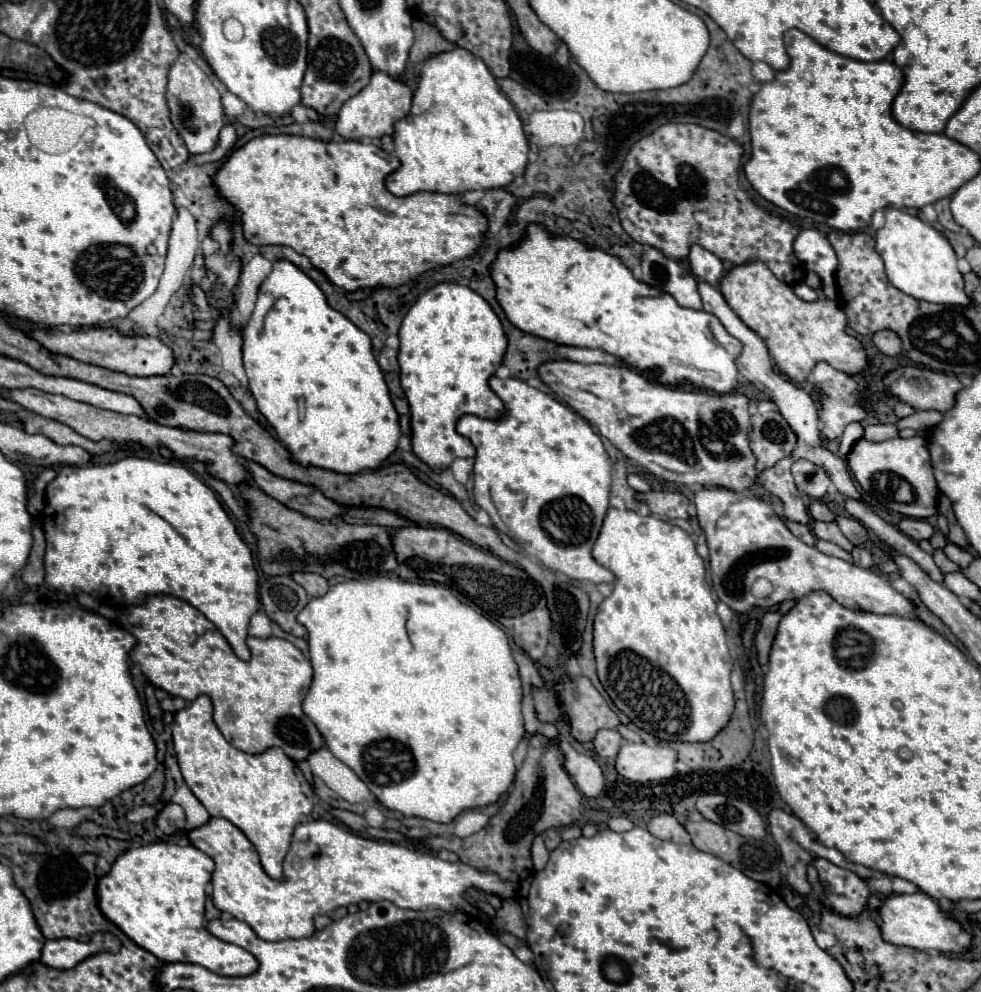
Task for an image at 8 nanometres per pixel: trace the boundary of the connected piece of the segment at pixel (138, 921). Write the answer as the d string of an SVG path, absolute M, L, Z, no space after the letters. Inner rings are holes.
M155 842L149 846L139 846L123 852L113 864L111 870L99 878L97 884L97 902L103 916L119 926L137 946L155 954L163 962L189 962L199 964L219 976L247 976L257 970L257 960L253 954L241 946L223 942L207 932L203 926L205 920L205 886L211 880L215 862L193 846L177 846Z

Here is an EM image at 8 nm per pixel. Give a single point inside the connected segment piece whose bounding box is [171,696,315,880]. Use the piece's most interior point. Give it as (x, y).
(264, 795)

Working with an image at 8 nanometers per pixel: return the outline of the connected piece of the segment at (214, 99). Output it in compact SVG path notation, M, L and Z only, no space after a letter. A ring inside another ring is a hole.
M181 52L175 64L169 70L167 84L167 104L171 110L171 122L185 140L185 146L191 154L211 152L217 144L219 130L225 124L225 114L221 106L221 96L209 76L185 54Z

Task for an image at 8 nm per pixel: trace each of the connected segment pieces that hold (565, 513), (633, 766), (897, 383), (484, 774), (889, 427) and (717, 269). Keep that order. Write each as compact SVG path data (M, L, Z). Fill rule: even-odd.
M493 376L493 378L489 380L489 386L491 386L491 390L503 400L506 409L505 416L500 420L483 420L483 418L475 418L473 415L466 414L457 422L457 432L459 432L461 436L469 438L471 444L475 446L475 450L477 450L475 460L473 458L473 466L475 462L475 468L473 468L473 472L469 474L469 478L473 474L473 480L475 480L475 488L473 488L475 502L479 504L479 508L483 508L483 510L491 516L491 520L493 520L493 524L495 524L495 528L497 528L499 532L507 534L507 536L509 536L511 540L515 540L523 550L527 550L528 557L537 556L537 558L539 558L539 561L536 559L538 564L547 566L547 568L553 571L557 570L557 572L561 572L561 574L565 574L565 576L569 576L569 578L573 578L573 580L585 580L585 582L593 582L593 584L599 584L599 582L613 584L613 582L615 582L613 572L609 572L605 566L597 564L597 562L593 560L593 556L591 556L591 548L593 548L593 544L595 544L595 540L597 540L597 534L599 534L599 530L601 530L605 512L607 512L607 508L609 508L609 490L611 490L611 460L609 460L609 456L607 456L607 452L605 452L605 448L603 448L601 438L595 434L595 430L591 428L591 424L589 424L587 420L583 420L575 410L563 406L561 402L557 402L555 398L551 398L549 394L545 394L545 392L541 392L541 390L537 390L537 388L533 388L533 386L529 386L529 384L525 384L525 382L519 380L519 378L501 380L501 378Z
M625 742L615 760L615 770L631 782L657 782L677 774L677 752L667 746Z
M901 366L883 378L887 392L915 410L947 412L955 404L955 394L963 384L949 374L923 366Z
M379 574L379 576L371 576L371 578L351 579L344 576L332 578L341 578L341 580L335 584L329 584L329 590L325 596L311 598L309 604L297 616L297 622L303 624L309 634L309 640L307 640L309 642L309 660L313 666L311 690L307 692L305 700L303 700L303 712L313 720L313 724L321 732L325 746L333 752L335 758L339 758L343 764L347 764L367 784L367 788L373 792L373 796L385 808L397 810L403 816L417 816L417 818L427 818L433 822L449 824L463 810L481 808L481 806L497 802L497 798L507 792L507 788L511 786L511 782L515 778L513 752L525 732L523 714L521 714L521 698L523 698L521 680L519 680L517 664L511 656L509 640L507 640L502 626L496 621L485 618L483 612L478 608L476 610L465 600L462 601L459 593L445 584L426 581L403 582L398 577L388 577L387 574ZM403 636L407 636L411 640L409 648L403 648ZM433 656L435 656L437 664L433 664L433 662L429 664L429 660L433 660ZM433 700L435 700L435 720L429 720L429 712L433 710Z
M873 424L873 426L865 426L865 432L863 432L863 438L871 440L871 442L889 440L895 436L897 436L895 424Z
M693 244L689 248L687 262L691 266L691 272L697 278L707 280L709 284L719 284L719 278L723 276L723 262L717 256L713 256L711 252L707 252L699 244Z

